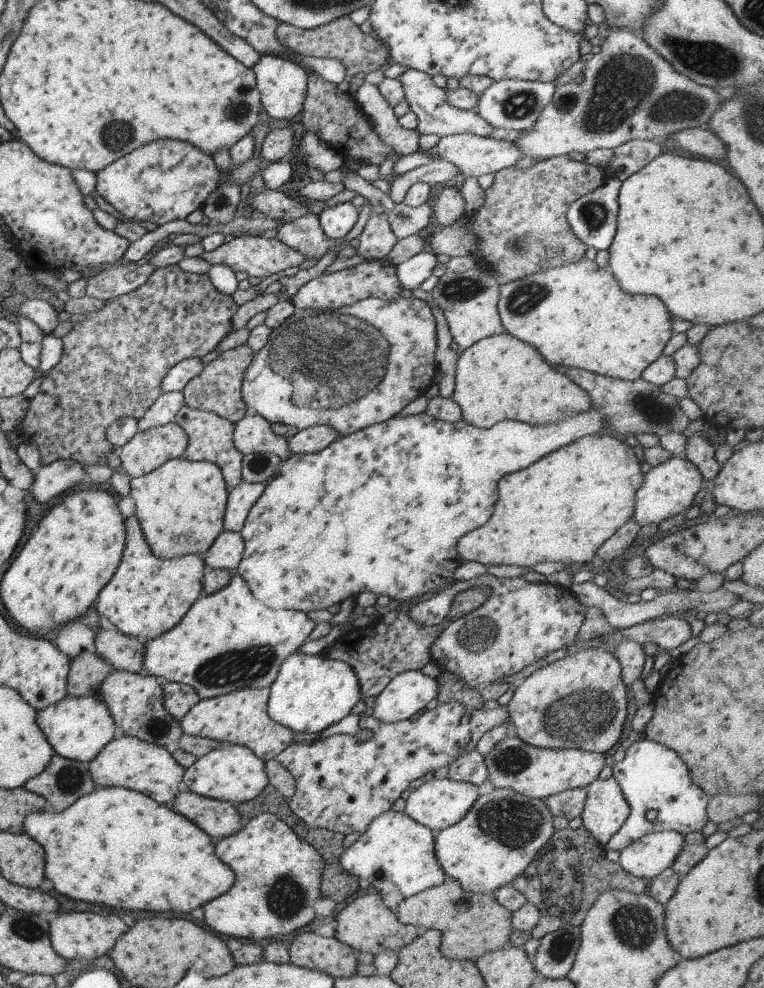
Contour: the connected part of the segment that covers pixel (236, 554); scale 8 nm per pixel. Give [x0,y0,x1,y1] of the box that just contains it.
[201,531,243,574]

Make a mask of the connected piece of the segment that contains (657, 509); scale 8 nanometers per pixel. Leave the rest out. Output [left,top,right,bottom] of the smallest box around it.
[632,456,702,527]

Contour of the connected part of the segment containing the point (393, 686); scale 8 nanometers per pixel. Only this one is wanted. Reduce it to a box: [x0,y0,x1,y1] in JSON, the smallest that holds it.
[368,670,437,724]

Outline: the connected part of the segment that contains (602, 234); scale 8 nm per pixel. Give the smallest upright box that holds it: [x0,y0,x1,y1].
[565,177,621,251]

